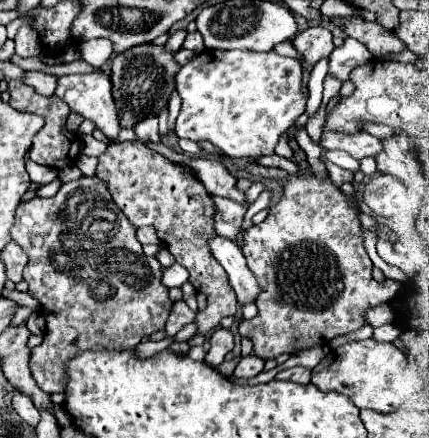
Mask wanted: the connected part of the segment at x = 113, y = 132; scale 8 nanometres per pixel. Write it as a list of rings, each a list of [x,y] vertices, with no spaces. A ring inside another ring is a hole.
[[[101,69],[87,75],[59,77],[55,95],[63,99],[71,111],[93,121],[95,127],[99,127],[107,137],[117,137],[119,117],[111,95],[111,81]]]

